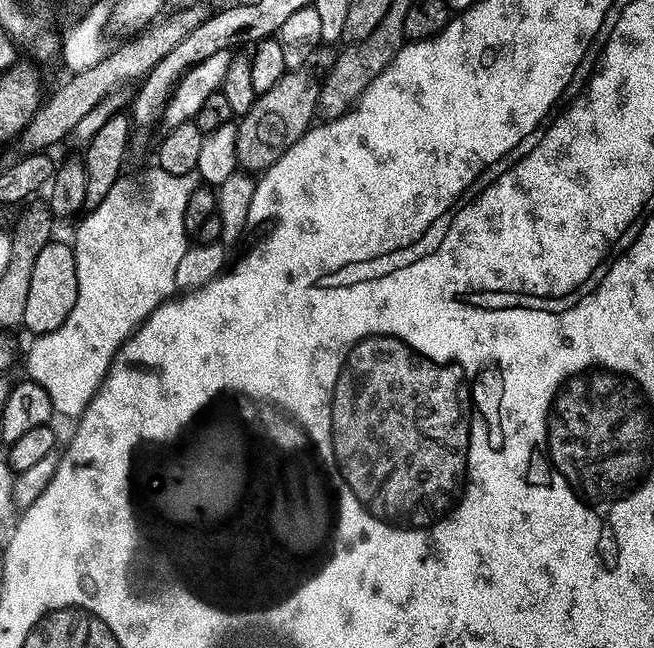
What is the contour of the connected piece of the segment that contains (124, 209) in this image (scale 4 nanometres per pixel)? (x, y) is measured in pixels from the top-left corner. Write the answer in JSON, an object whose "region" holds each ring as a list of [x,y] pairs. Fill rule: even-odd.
{"region":[[[152,166],[140,188],[126,180],[119,179],[101,204],[91,209],[87,213],[89,216],[76,228],[74,247],[78,266],[78,298],[74,302],[74,310],[70,310],[66,322],[62,322],[58,330],[36,336],[28,348],[27,379],[38,382],[38,386],[50,394],[52,410],[57,417],[78,418],[84,413],[106,378],[117,350],[159,304],[177,291],[175,274],[178,262],[190,247],[189,237],[184,233],[183,218],[187,202],[198,185],[197,173],[166,174],[166,170]]]}

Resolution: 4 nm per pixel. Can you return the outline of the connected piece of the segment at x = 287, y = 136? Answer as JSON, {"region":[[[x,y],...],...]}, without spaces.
{"region":[[[304,70],[285,72],[274,86],[270,86],[270,90],[257,95],[254,106],[250,106],[246,115],[239,117],[236,163],[244,172],[263,173],[264,169],[278,162],[278,158],[282,158],[282,154],[286,154],[286,150],[290,150],[290,146],[294,146],[294,142],[298,142],[298,138],[302,138],[317,119],[319,90],[308,85],[306,73]]]}

